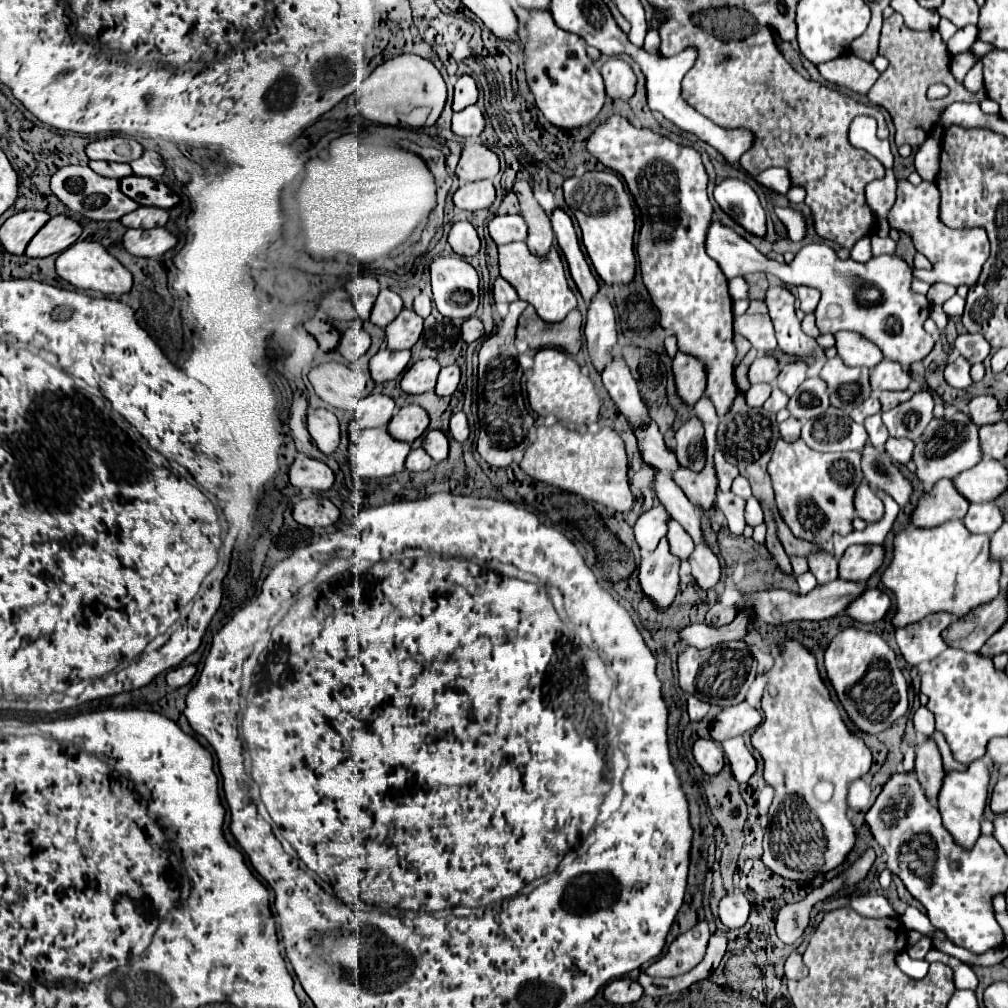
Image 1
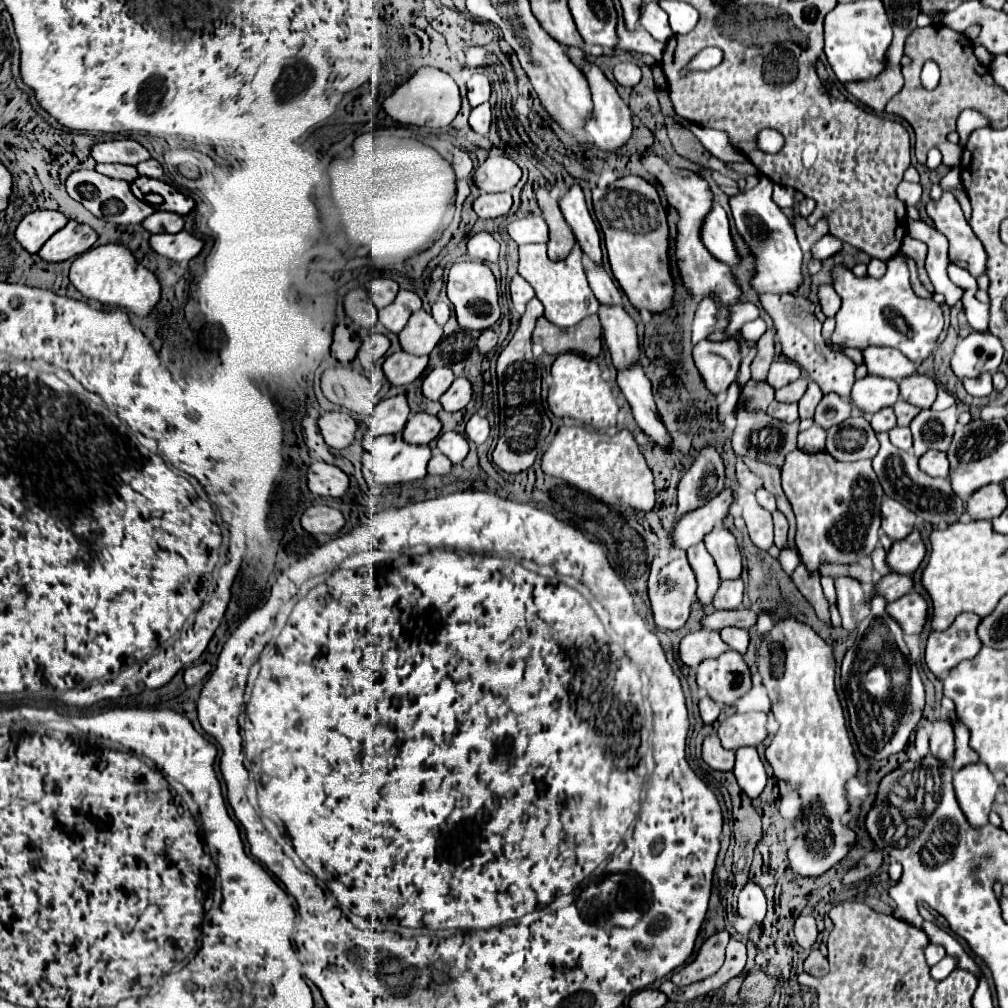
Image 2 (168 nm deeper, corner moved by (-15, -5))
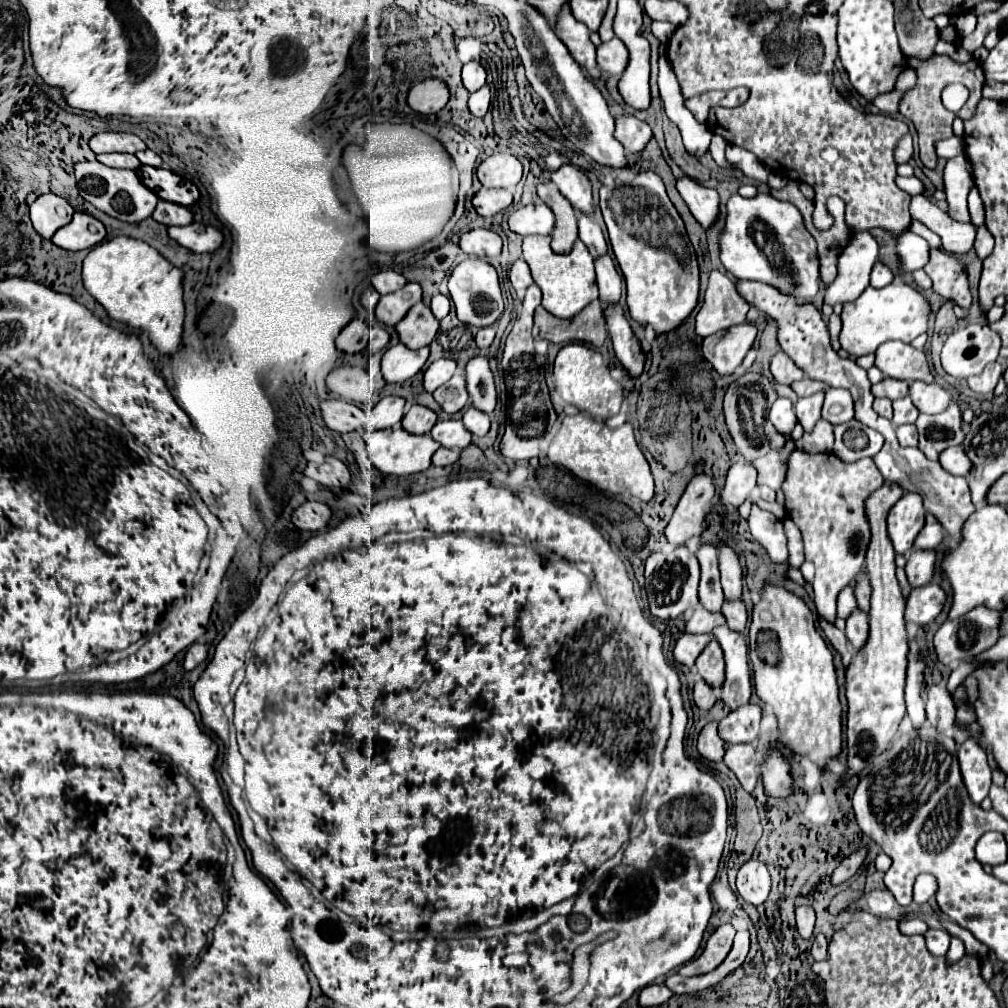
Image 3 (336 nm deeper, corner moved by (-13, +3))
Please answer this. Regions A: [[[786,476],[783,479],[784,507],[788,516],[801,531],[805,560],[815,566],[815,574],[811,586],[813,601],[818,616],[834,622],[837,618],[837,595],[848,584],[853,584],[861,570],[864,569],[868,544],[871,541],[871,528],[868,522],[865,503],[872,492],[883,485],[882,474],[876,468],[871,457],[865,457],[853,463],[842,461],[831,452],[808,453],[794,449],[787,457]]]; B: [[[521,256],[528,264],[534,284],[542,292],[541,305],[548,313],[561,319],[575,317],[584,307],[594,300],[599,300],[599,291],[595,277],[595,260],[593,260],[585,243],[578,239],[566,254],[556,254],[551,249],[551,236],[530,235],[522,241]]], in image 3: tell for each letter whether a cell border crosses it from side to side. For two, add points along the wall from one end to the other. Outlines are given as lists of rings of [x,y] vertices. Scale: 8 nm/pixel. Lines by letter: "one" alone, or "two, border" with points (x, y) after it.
A: one
B: one

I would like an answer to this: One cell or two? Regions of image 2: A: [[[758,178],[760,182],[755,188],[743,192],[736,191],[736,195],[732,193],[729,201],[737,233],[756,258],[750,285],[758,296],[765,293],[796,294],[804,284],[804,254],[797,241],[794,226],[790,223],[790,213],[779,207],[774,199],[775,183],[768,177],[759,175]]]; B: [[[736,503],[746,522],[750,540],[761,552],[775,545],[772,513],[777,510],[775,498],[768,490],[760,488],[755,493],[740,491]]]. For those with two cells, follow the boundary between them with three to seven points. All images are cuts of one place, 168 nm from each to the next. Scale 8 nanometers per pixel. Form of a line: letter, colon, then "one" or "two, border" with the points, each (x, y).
A: one
B: two, border (755, 493), (757, 502), (771, 514)

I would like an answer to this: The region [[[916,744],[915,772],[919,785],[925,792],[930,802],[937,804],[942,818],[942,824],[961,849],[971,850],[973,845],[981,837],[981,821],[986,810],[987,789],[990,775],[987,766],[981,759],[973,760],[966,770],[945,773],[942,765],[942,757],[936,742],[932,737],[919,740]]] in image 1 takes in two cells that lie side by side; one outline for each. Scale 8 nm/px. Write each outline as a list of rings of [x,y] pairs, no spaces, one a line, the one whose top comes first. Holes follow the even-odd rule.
[[[932,737],[919,740],[916,744],[915,772],[919,785],[930,802],[938,803],[938,794],[942,788],[946,773],[942,765],[942,757]]]
[[[981,759],[973,760],[966,767],[966,770],[946,773],[942,782],[940,794],[938,794],[937,807],[942,818],[942,824],[947,829],[951,837],[961,849],[971,850],[973,845],[981,837],[981,821],[986,810],[987,789],[990,775],[987,766]]]

